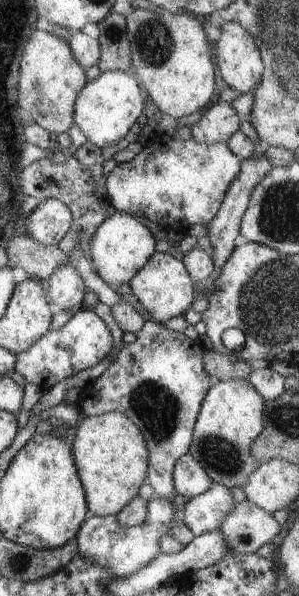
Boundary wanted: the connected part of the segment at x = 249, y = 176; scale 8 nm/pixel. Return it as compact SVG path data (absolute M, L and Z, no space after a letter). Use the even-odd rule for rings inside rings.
M267 149L264 151L264 155L262 156L256 156L256 154L254 154L250 158L241 160L238 176L236 176L236 178L230 183L221 207L218 209L217 215L213 216L212 220L206 225L207 236L211 242L210 256L212 256L211 259L213 260L215 270L207 281L202 281L197 285L194 284L195 294L198 299L200 299L199 295L209 296L209 294L212 293L212 288L210 287L215 283L215 278L218 276L221 268L228 262L231 252L237 247L234 240L236 240L236 236L239 234L242 215L249 207L251 192L265 177L265 174L275 167L268 159L269 154L269 149Z

